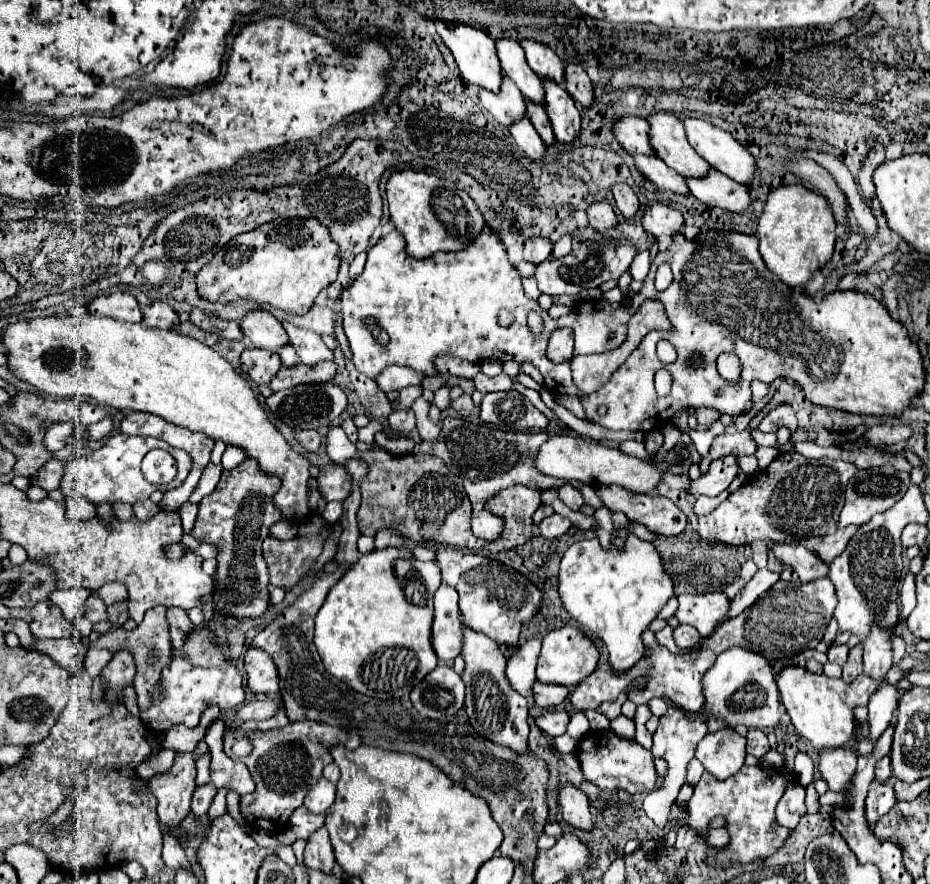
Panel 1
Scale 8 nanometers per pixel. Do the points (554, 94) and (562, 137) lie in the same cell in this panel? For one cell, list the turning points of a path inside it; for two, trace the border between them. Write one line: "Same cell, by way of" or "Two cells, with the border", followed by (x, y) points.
Same cell, by way of (558, 116)

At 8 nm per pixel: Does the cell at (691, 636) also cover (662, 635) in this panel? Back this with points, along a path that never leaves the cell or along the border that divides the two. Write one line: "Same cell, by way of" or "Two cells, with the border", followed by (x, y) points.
Two cells, with the border (674, 629), (673, 638), (675, 644), (677, 644), (677, 646), (684, 651)

